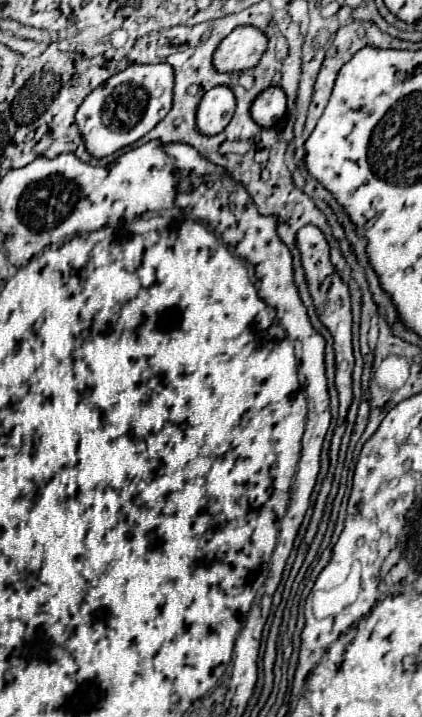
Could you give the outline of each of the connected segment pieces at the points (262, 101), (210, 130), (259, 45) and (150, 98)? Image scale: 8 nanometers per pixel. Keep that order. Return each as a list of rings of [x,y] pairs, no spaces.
[[[280,87],[266,89],[252,103],[252,119],[262,129],[276,127],[276,123],[282,121],[284,115],[286,115],[286,95],[284,95],[284,91]]]
[[[218,85],[206,91],[196,113],[196,123],[200,133],[216,135],[224,131],[224,127],[234,115],[234,109],[236,109],[236,97],[232,89],[228,89],[226,85]]]
[[[252,25],[236,27],[216,49],[214,67],[220,73],[246,71],[260,63],[260,57],[268,49],[268,37]]]
[[[168,63],[130,65],[96,87],[76,113],[76,123],[88,153],[98,159],[112,155],[152,131],[168,115],[168,109],[172,109],[172,89],[174,69]]]

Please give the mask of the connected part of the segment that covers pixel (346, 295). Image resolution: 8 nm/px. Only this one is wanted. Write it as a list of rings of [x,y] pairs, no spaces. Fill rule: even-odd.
[[[306,225],[298,231],[296,235],[298,239],[298,249],[302,253],[302,267],[306,271],[306,279],[308,279],[308,287],[310,293],[314,297],[314,305],[316,305],[316,313],[320,317],[320,321],[330,329],[330,333],[334,335],[334,351],[336,351],[336,389],[338,389],[338,397],[340,397],[340,415],[338,415],[338,423],[334,429],[334,437],[332,437],[332,447],[330,447],[330,471],[326,479],[332,479],[334,469],[336,469],[336,461],[338,461],[338,449],[340,449],[340,441],[342,435],[346,431],[346,413],[348,407],[352,403],[352,369],[354,369],[354,355],[352,355],[352,311],[350,311],[350,291],[348,285],[342,281],[342,277],[338,275],[336,267],[330,261],[330,245],[324,237],[324,233],[320,233],[320,229],[316,229],[316,225]]]

